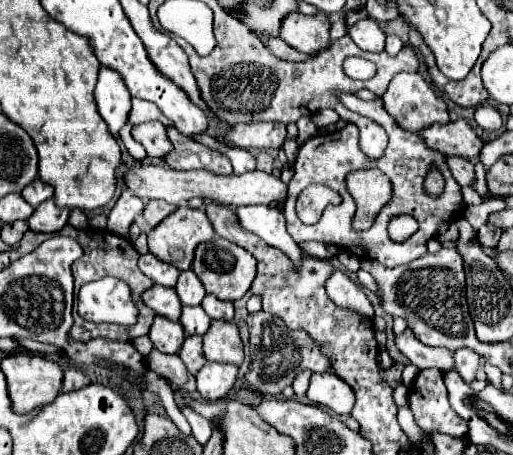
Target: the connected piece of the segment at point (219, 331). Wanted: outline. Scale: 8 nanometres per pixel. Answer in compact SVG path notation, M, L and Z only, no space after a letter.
M212 320L208 332L204 334L204 356L210 362L242 364L244 350L234 322Z

